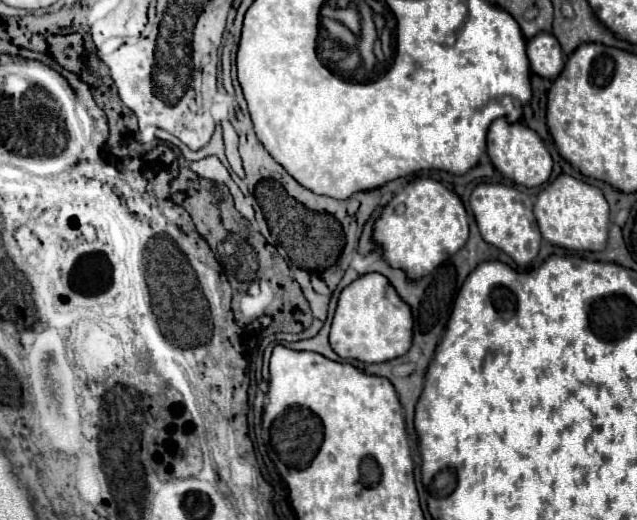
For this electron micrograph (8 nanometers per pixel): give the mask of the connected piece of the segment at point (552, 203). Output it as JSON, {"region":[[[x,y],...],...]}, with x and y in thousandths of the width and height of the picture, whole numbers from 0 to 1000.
{"region":[[[879,337],[854,367],[848,367],[838,394],[838,417],[848,437],[848,448],[863,467],[885,479],[914,479],[914,483],[945,483],[954,463],[958,406],[954,387],[945,367],[932,356],[923,356],[895,337]]]}

